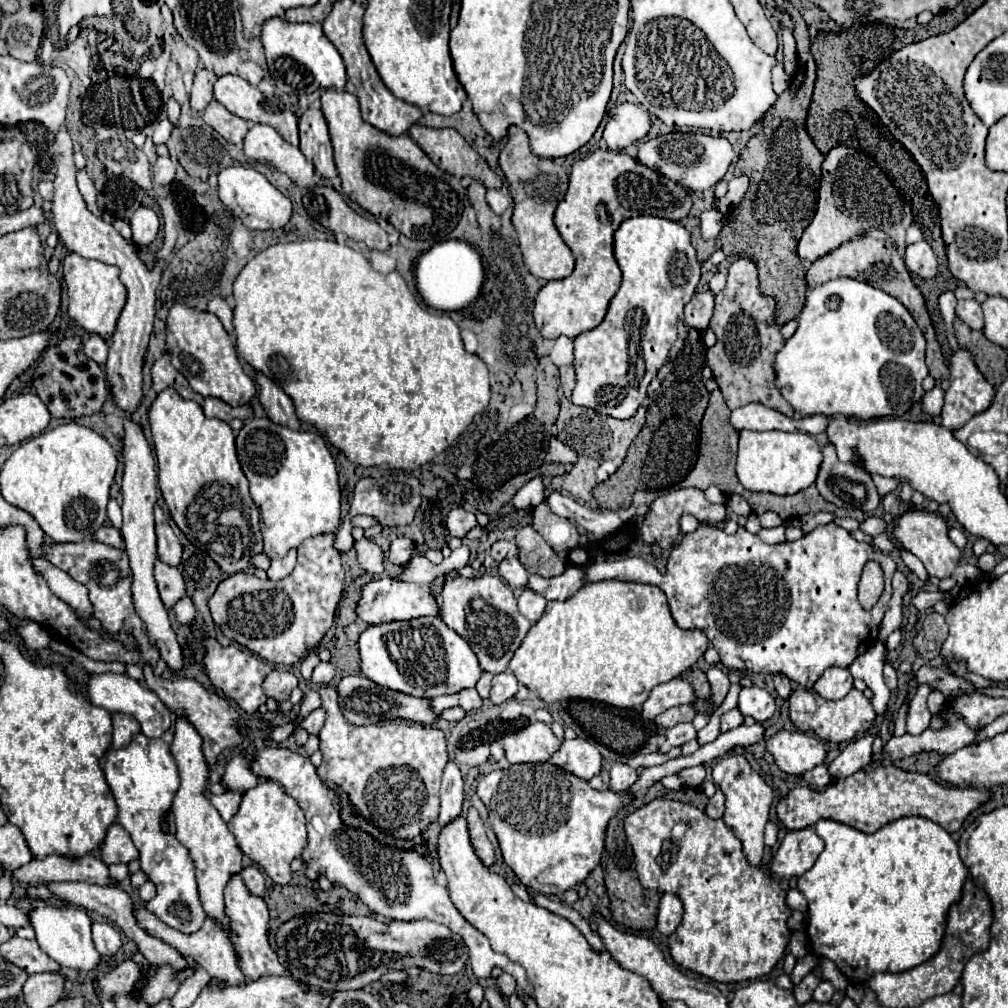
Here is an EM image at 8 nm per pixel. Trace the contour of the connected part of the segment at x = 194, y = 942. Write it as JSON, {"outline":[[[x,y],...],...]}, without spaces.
{"outline":[[[144,906],[138,908],[138,910],[134,910],[134,918],[136,918],[136,924],[138,924],[142,930],[146,930],[146,932],[152,934],[154,938],[160,938],[162,942],[170,944],[170,946],[176,948],[184,958],[192,958],[192,960],[194,960],[196,964],[200,964],[212,978],[216,978],[216,980],[220,980],[220,982],[224,982],[224,984],[230,984],[230,986],[240,986],[240,984],[244,984],[244,974],[242,974],[242,970],[238,968],[236,954],[234,954],[234,950],[232,950],[226,934],[224,934],[210,918],[206,918],[204,926],[202,926],[198,932],[194,932],[194,934],[184,934],[184,932],[180,932],[180,930],[172,930],[172,926],[160,922],[160,918],[156,918],[156,916],[154,916],[152,912],[148,912]]]}

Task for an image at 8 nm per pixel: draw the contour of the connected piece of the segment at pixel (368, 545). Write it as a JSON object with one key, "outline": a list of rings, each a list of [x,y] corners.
{"outline":[[[362,538],[354,544],[354,548],[356,548],[356,558],[360,562],[360,568],[364,572],[370,572],[374,576],[380,576],[384,572],[386,554],[376,542],[372,542],[368,538]]]}

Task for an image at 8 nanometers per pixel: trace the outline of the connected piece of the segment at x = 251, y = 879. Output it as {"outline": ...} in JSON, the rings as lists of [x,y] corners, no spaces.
{"outline":[[[256,866],[244,868],[240,876],[242,876],[242,882],[246,884],[250,894],[256,894],[258,898],[264,896],[264,874],[260,872],[260,868],[256,868]]]}

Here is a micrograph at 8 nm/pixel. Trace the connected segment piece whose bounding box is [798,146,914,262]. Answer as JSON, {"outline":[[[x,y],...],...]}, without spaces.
{"outline":[[[836,146],[824,158],[816,212],[798,242],[798,256],[800,260],[814,262],[866,230],[886,232],[902,256],[906,248],[904,234],[912,222],[910,206],[904,202],[904,198],[900,198],[898,190],[878,168],[878,164],[852,148]]]}

